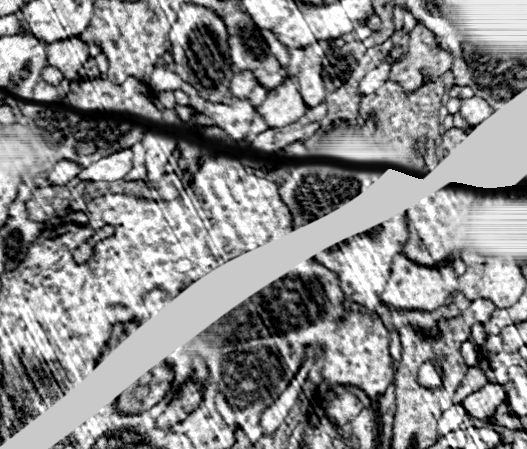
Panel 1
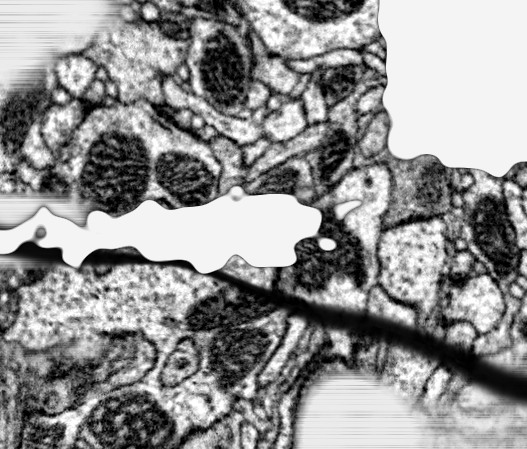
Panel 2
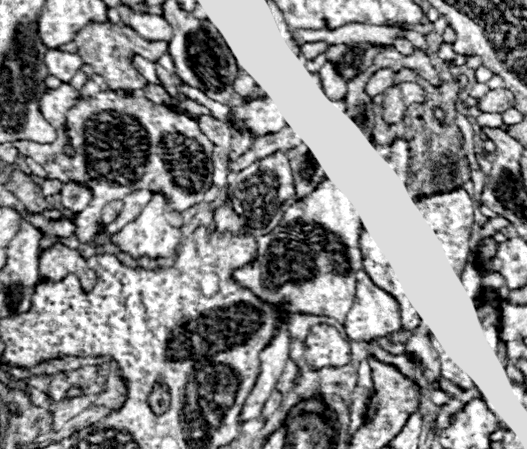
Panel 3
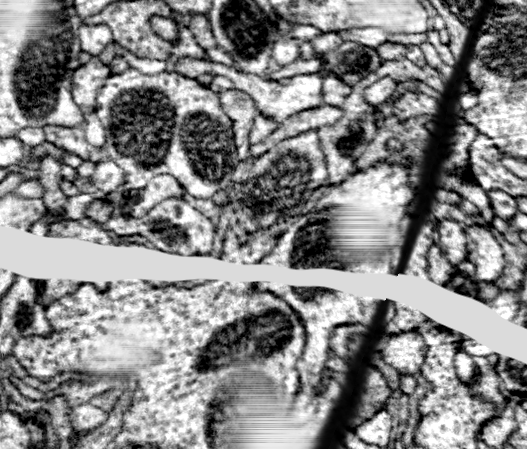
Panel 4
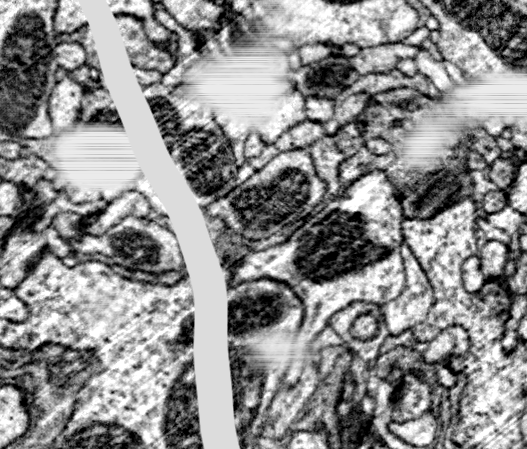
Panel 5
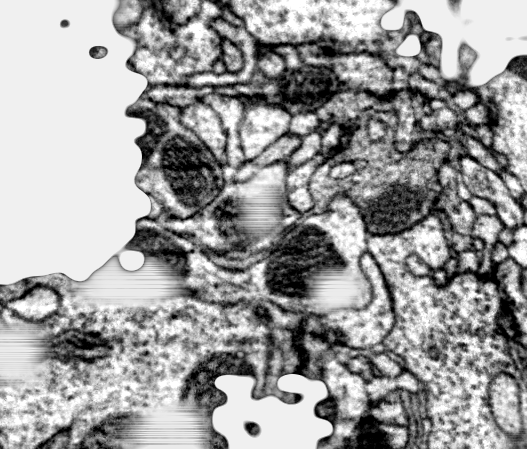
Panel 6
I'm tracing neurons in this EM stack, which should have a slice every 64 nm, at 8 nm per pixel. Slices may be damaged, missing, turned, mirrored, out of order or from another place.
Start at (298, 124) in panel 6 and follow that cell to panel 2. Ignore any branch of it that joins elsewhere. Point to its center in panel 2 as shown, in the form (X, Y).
(316, 110)

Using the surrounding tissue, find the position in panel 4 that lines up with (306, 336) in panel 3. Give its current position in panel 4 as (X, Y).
(344, 344)

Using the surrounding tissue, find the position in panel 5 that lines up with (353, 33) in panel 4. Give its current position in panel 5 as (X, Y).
(333, 45)

